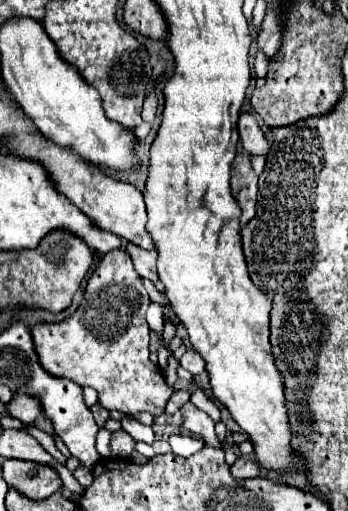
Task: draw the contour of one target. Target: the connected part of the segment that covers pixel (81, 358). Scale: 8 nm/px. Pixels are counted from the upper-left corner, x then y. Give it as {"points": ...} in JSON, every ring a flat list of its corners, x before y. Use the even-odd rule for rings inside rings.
{"points":[[124,250,108,252,106,256,100,258,98,266,88,278,82,304,70,318,58,324,32,326,30,334,42,368,52,376,68,378,82,388,86,386,94,388,98,392,98,404,104,406,106,410,118,410,130,416,138,412,150,412,154,416,160,416,174,390,164,382,162,370,158,366,152,366,148,358,150,330,146,324,146,308,148,308,148,294,142,284,142,278,132,266,132,258]]}

